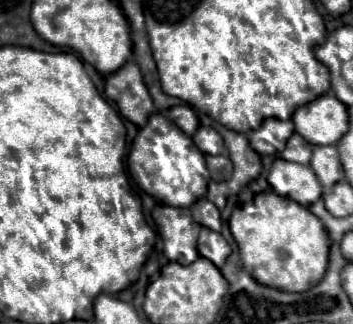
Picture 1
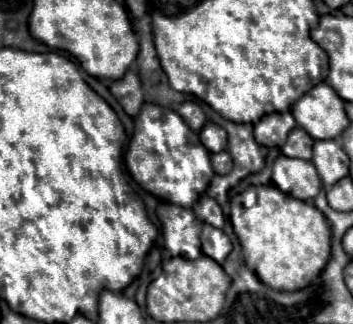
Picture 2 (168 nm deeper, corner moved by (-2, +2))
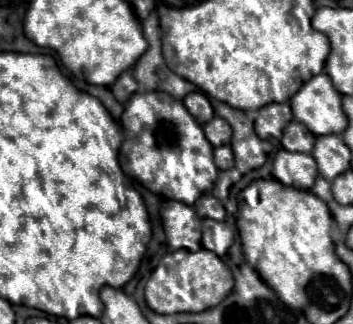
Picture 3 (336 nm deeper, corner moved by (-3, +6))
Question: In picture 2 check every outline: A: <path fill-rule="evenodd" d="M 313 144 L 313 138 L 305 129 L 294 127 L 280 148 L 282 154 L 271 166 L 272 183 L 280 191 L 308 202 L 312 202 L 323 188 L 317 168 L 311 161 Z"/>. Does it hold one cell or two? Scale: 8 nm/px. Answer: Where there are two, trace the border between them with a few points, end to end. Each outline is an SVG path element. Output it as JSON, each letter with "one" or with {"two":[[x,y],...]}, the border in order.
{"A":{"two":[[281,154],[296,157],[310,160]]}}

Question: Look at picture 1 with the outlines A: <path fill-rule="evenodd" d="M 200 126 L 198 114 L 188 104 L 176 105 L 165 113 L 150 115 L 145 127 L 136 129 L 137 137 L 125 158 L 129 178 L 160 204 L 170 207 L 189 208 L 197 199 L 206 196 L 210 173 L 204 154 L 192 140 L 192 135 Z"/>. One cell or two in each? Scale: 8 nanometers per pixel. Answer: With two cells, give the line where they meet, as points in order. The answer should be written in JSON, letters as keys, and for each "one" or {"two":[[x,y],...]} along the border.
{"A":{"two":[[165,113],[168,118],[191,136]]}}

